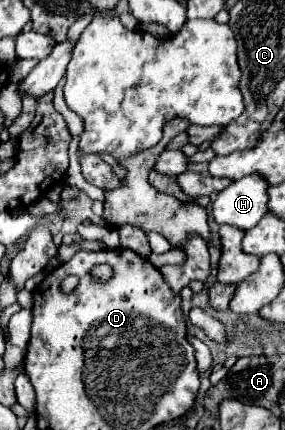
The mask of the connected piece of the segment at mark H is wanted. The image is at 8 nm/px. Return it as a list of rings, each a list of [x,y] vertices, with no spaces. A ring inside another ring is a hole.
[[[242,178],[218,192],[212,204],[212,216],[218,224],[250,230],[268,212],[268,182],[262,178]]]

